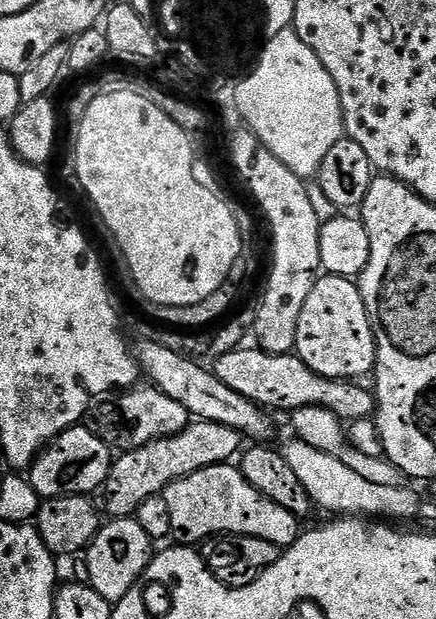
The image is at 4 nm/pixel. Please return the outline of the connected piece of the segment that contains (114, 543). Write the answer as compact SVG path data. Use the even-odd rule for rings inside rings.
M113 518L98 531L87 548L89 554L89 587L97 591L103 599L116 602L122 600L140 581L151 559L151 541L133 518Z

